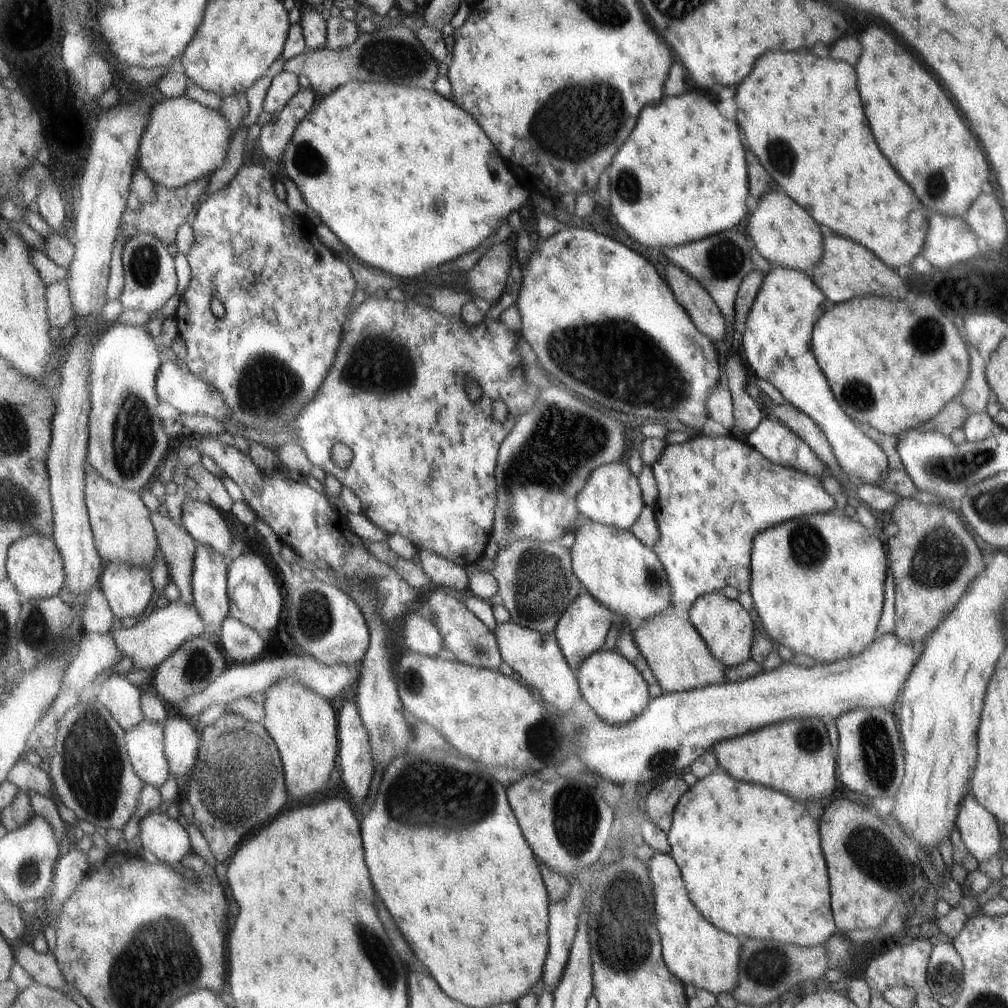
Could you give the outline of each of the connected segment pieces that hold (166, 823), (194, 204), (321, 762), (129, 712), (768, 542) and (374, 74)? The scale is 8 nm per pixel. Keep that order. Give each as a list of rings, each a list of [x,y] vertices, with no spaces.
[[[160,810],[141,821],[141,841],[162,863],[179,866],[194,850],[185,825]]]
[[[208,174],[208,178],[176,188],[176,190],[164,188],[164,186],[152,182],[152,198],[148,204],[141,204],[139,210],[133,210],[128,206],[121,230],[126,230],[126,234],[130,234],[131,237],[136,236],[138,232],[152,232],[158,238],[162,238],[168,246],[178,242],[180,228],[193,219],[200,203],[205,200],[210,180],[212,180],[212,176]]]
[[[282,680],[263,693],[265,727],[279,746],[287,773],[288,792],[298,802],[320,796],[328,786],[338,764],[338,711],[330,698],[296,680]]]
[[[112,676],[100,691],[100,698],[125,730],[134,730],[147,719],[144,692],[126,678]]]
[[[843,510],[810,514],[760,532],[752,543],[751,590],[756,612],[766,632],[796,655],[809,656],[818,664],[850,660],[874,642],[884,605],[888,568],[886,546]]]
[[[399,5],[394,6],[388,16],[394,22],[393,24],[398,26],[382,28],[382,30],[376,30],[374,34],[364,32],[352,48],[344,50],[326,48],[326,50],[317,51],[309,48],[302,56],[287,61],[284,70],[309,77],[314,92],[320,98],[330,96],[330,93],[336,92],[341,86],[353,80],[420,86],[420,88],[434,91],[436,80],[440,78],[440,64],[424,48],[418,33],[403,25],[404,13]]]

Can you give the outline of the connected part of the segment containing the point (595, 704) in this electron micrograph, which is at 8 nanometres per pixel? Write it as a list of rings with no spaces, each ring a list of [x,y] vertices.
[[[617,648],[612,652],[601,650],[590,656],[578,670],[585,700],[606,722],[628,724],[642,716],[652,702],[650,683],[643,672]]]

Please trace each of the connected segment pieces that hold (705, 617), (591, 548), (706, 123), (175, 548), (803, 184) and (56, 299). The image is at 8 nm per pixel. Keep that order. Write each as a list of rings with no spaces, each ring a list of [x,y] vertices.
[[[714,591],[697,599],[688,617],[707,643],[707,648],[711,650],[712,656],[715,656],[716,660],[720,660],[726,668],[734,668],[734,666],[740,666],[750,660],[754,638],[752,636],[752,618],[736,599],[726,597],[722,591]]]
[[[586,519],[580,523],[576,530],[576,541],[572,547],[576,574],[583,582],[583,586],[590,590],[590,594],[606,604],[615,613],[625,616],[632,628],[637,629],[646,622],[652,620],[668,610],[675,610],[672,606],[674,602],[674,592],[672,584],[666,574],[666,566],[660,560],[656,551],[640,540],[631,530],[624,530],[613,526],[608,526],[596,521]]]
[[[700,92],[666,98],[660,104],[647,106],[641,114],[632,142],[620,150],[620,156],[615,156],[609,172],[611,201],[608,206],[619,224],[638,242],[662,251],[736,228],[746,218],[744,200],[748,198],[746,160],[736,122],[722,116],[716,102]]]
[[[160,510],[152,513],[152,520],[155,521],[160,547],[169,564],[172,581],[181,591],[180,600],[194,606],[197,540],[181,522],[173,520]]]
[[[766,52],[764,56],[760,56],[760,68],[756,68],[756,72],[752,72],[752,76],[748,76],[748,80],[744,80],[744,84],[740,83],[735,87],[734,100],[737,106],[736,116],[740,120],[740,128],[744,129],[744,136],[748,140],[750,150],[758,156],[762,168],[766,170],[796,204],[804,210],[819,224],[828,226],[828,229],[837,235],[853,240],[862,246],[866,246],[874,256],[877,256],[888,268],[900,268],[900,266],[910,266],[912,260],[922,254],[924,242],[926,242],[926,234],[928,234],[928,216],[931,211],[916,198],[914,190],[898,176],[898,172],[890,166],[888,158],[880,152],[872,130],[868,126],[868,120],[864,116],[862,110],[862,102],[858,96],[858,86],[856,86],[858,78],[856,78],[856,70],[846,64],[846,62],[838,62],[838,60],[822,60],[818,56],[814,56],[812,52]]]
[[[68,279],[50,286],[47,292],[50,311],[50,324],[60,330],[74,321],[74,302],[70,294]]]

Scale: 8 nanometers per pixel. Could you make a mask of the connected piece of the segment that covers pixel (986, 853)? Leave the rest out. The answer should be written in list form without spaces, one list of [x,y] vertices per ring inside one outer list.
[[[972,794],[966,796],[958,808],[956,827],[968,852],[978,862],[986,862],[993,856],[999,856],[1002,849],[999,822],[987,808],[978,804]]]

